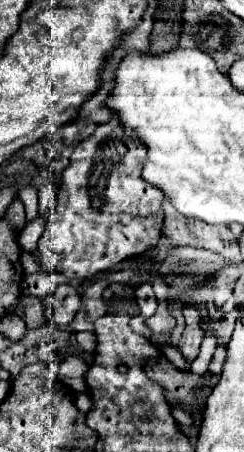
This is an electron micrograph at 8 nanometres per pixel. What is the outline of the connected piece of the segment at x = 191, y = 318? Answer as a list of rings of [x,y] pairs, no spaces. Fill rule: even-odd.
[[[186,306],[186,308],[184,308],[184,320],[186,320],[186,328],[184,328],[182,336],[180,336],[178,350],[182,352],[182,356],[184,356],[184,360],[186,360],[186,366],[182,366],[180,370],[190,372],[190,364],[192,364],[194,358],[198,356],[200,342],[202,342],[202,338],[204,338],[204,330],[200,328],[202,318],[200,318],[200,314],[198,314],[196,308]]]

